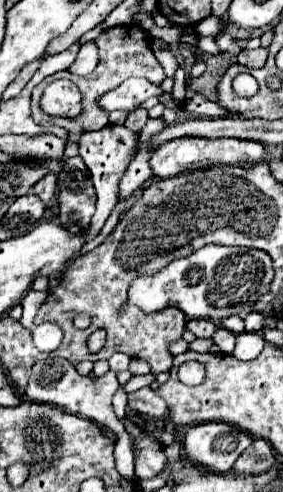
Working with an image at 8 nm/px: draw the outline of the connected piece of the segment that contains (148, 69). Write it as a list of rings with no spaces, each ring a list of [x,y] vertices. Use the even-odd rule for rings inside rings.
[[[120,25],[120,27],[112,27],[112,29],[106,29],[98,39],[96,39],[96,45],[100,49],[100,61],[98,61],[98,67],[86,75],[86,77],[78,77],[78,75],[72,75],[72,73],[66,73],[66,71],[60,71],[56,75],[50,75],[46,77],[42,83],[38,83],[32,91],[32,119],[38,123],[38,125],[62,125],[64,129],[68,129],[68,119],[66,117],[50,117],[46,115],[44,111],[40,111],[40,95],[42,95],[42,89],[54,81],[54,79],[72,79],[72,81],[90,81],[86,83],[80,91],[82,91],[82,115],[78,115],[76,119],[70,119],[70,127],[76,127],[78,131],[96,131],[96,129],[102,129],[106,123],[108,123],[108,115],[106,113],[100,113],[98,107],[94,107],[94,101],[98,99],[98,95],[118,87],[122,81],[126,81],[128,77],[146,77],[150,83],[162,83],[164,81],[164,69],[162,65],[158,63],[158,59],[152,55],[152,47],[150,47],[150,33],[144,31],[142,27],[138,25]]]

